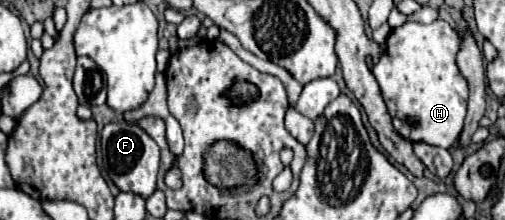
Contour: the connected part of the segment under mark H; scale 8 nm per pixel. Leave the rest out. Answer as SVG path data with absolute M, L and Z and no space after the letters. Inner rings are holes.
M445 20L431 24L405 22L391 30L385 52L373 66L373 76L389 108L393 126L403 138L441 148L451 148L457 142L467 112L467 80L455 60L459 48L459 32ZM397 118L403 126L397 126Z

